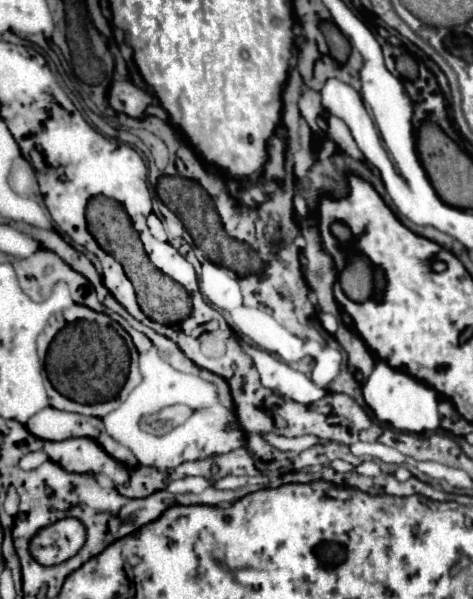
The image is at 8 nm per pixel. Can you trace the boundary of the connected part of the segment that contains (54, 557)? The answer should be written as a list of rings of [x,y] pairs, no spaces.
[[[64,518],[36,532],[36,536],[30,540],[28,550],[38,564],[50,566],[72,558],[82,548],[84,540],[86,530],[80,520]]]

